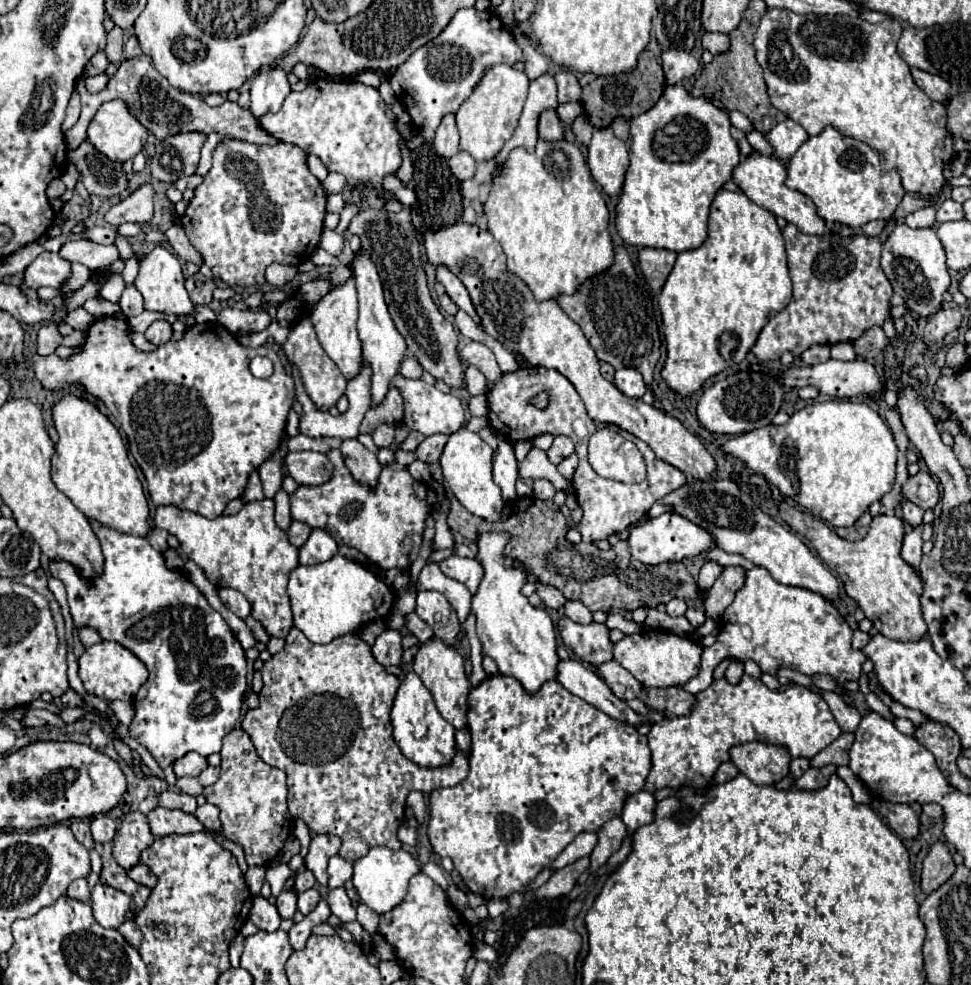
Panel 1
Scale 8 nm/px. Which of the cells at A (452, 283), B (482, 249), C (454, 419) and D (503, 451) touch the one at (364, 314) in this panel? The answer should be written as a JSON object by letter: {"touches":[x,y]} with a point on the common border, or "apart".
{"A":"apart","B":"apart","C":{"touches":[393,378]},"D":"apart"}

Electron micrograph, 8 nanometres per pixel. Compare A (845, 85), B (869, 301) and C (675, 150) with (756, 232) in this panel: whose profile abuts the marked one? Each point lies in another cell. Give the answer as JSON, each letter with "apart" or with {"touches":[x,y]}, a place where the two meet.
{"A":"apart","B":{"touches":[791,295]},"C":{"touches":[706,226]}}

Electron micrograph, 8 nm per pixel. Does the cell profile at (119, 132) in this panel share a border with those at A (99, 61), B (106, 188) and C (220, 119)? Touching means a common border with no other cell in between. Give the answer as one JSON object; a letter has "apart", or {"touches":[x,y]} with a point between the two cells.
{"A":"apart","B":{"touches":[102,152]},"C":{"touches":[129,112]}}

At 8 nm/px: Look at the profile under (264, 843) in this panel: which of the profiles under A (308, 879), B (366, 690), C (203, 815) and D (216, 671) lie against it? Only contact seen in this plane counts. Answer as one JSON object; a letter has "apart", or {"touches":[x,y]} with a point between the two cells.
{"A":"apart","B":{"touches":[271,766]},"C":{"touches":[218,814]},"D":{"touches":[225,736]}}

